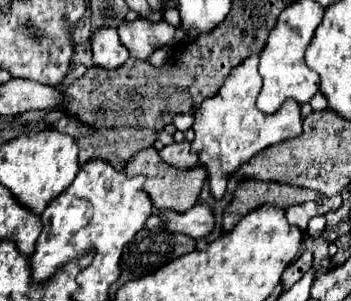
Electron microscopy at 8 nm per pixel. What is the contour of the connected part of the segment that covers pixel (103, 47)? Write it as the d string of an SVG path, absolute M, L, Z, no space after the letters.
M113 28L97 30L91 40L91 46L93 46L93 66L105 68L105 70L121 68L121 64L125 64L125 60L129 58L127 48L123 48L117 36L117 30Z

